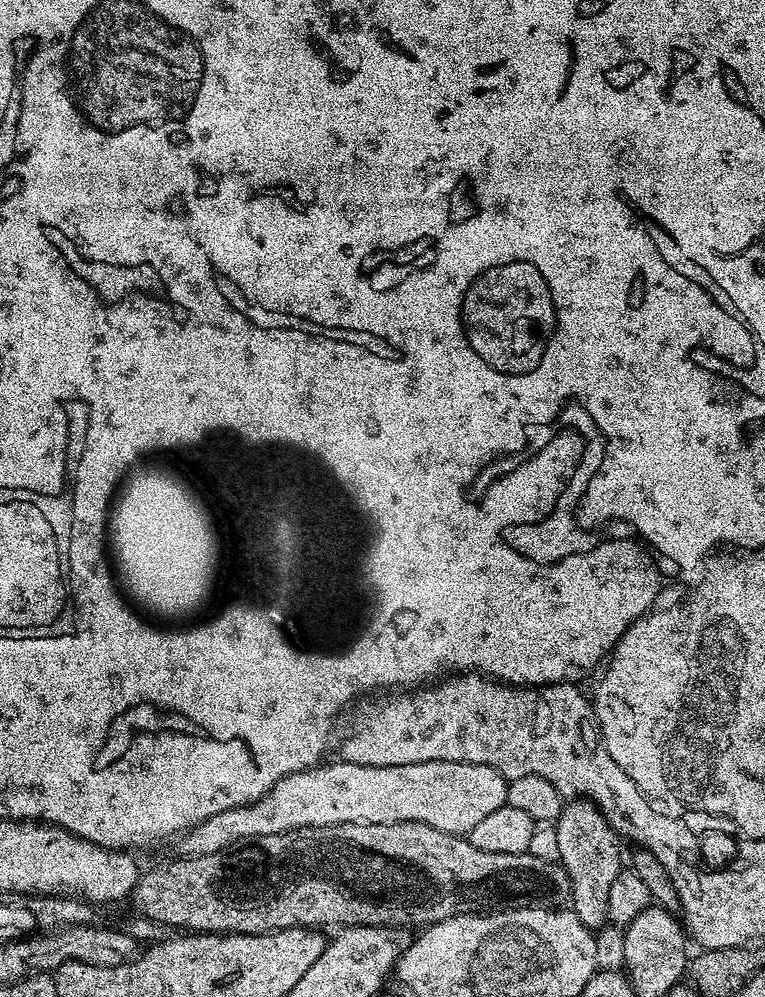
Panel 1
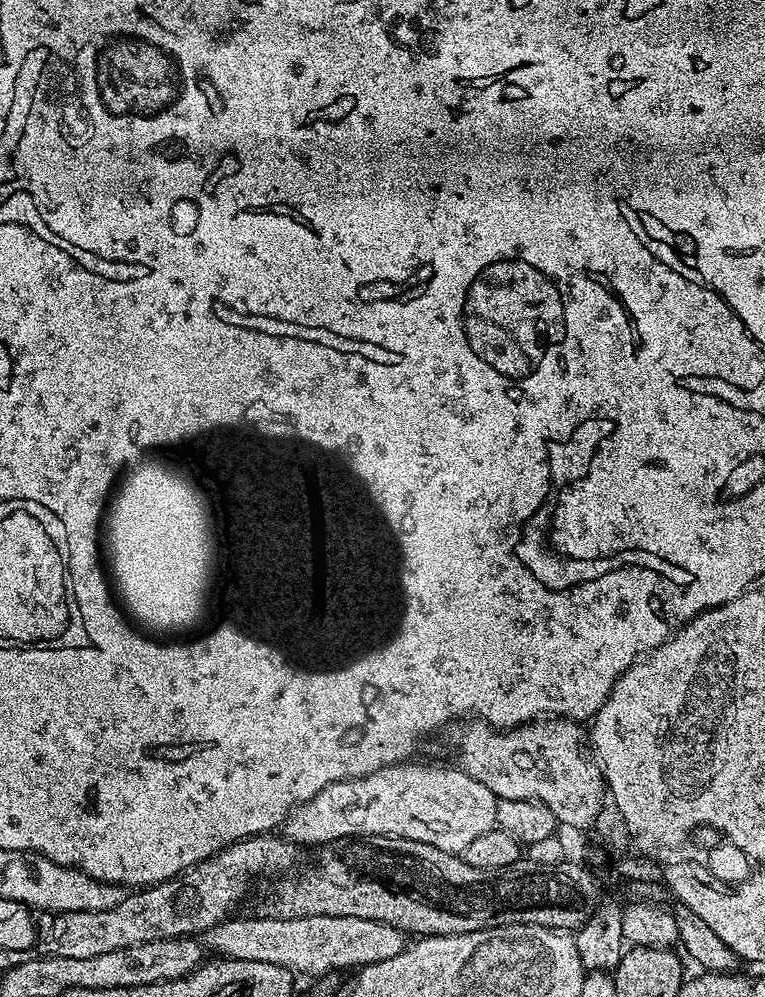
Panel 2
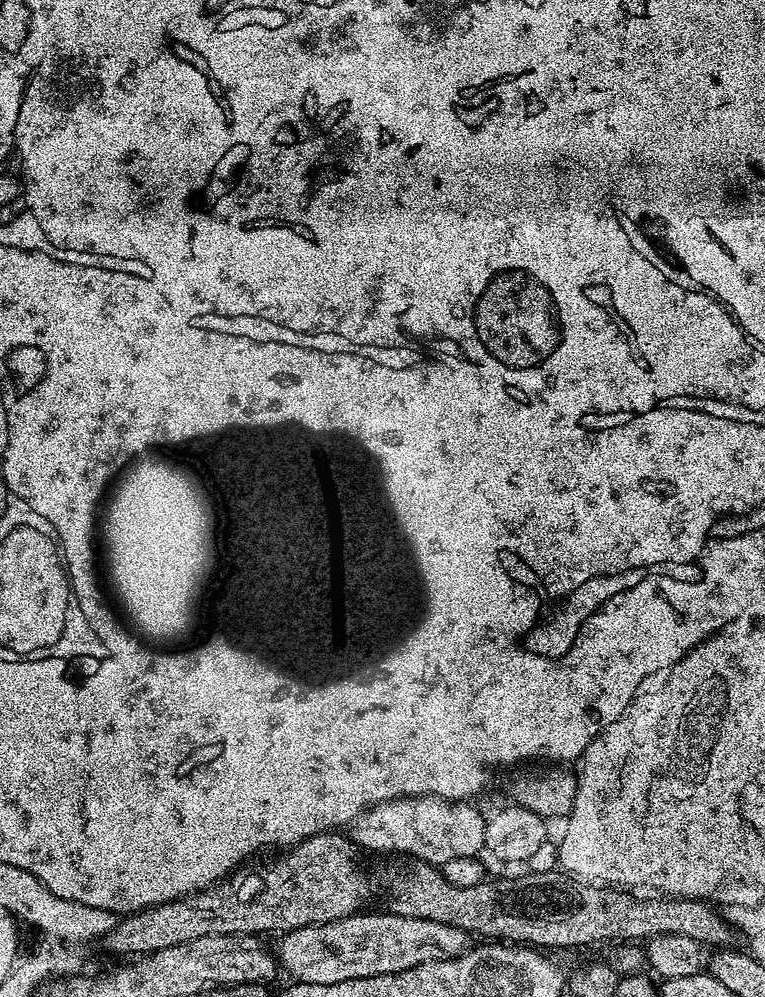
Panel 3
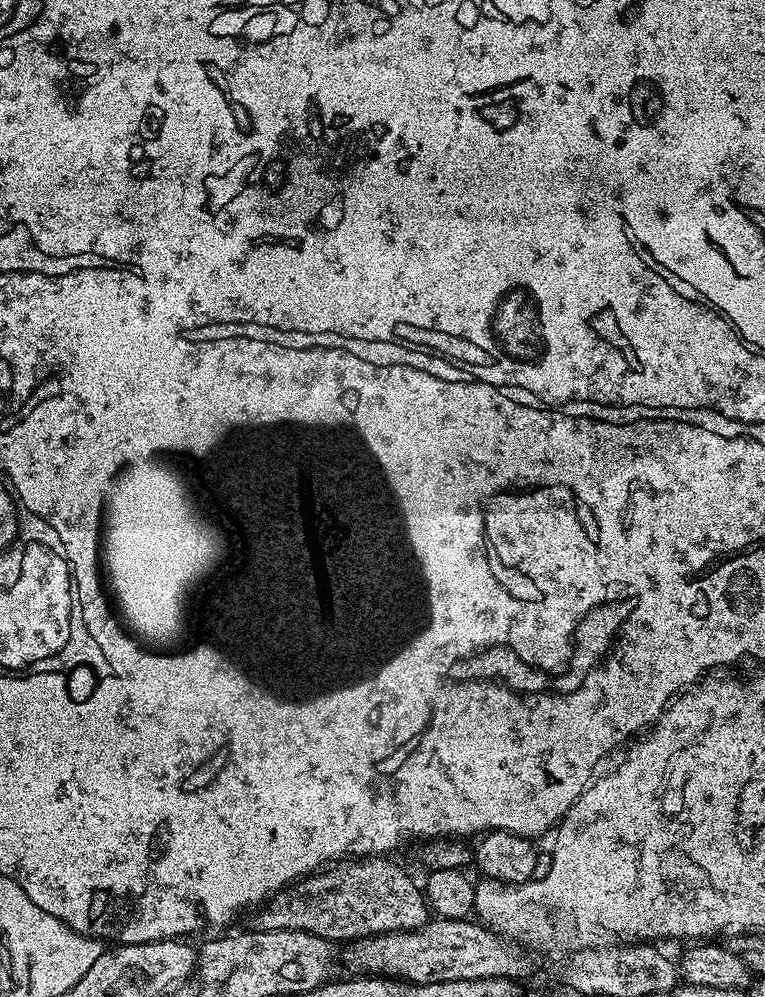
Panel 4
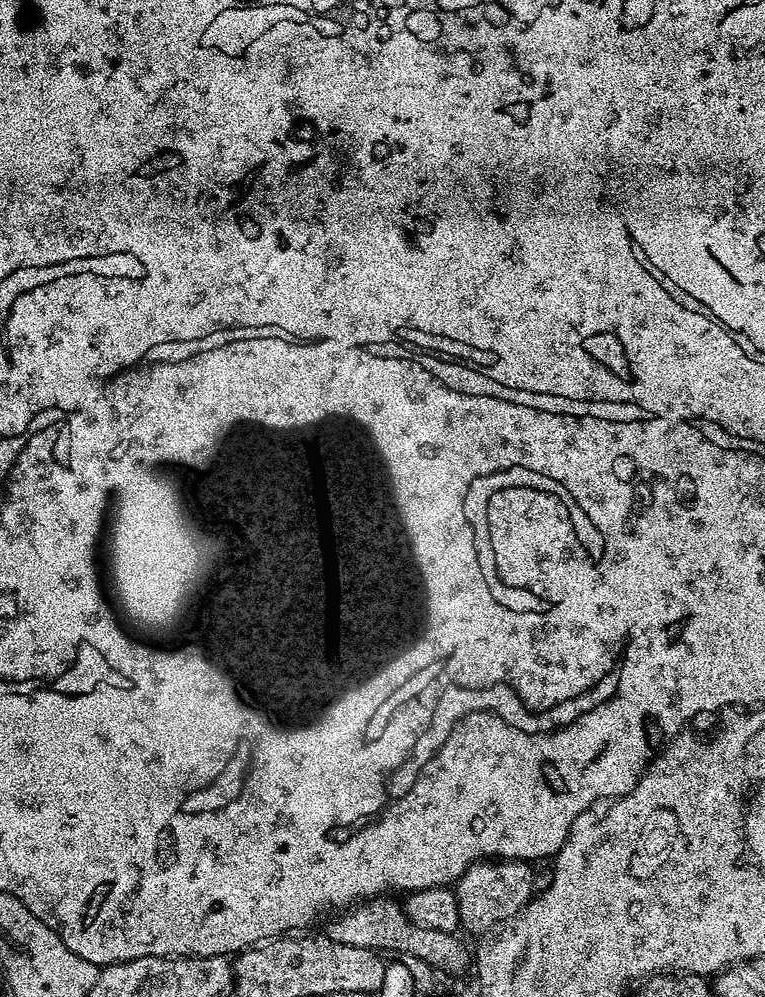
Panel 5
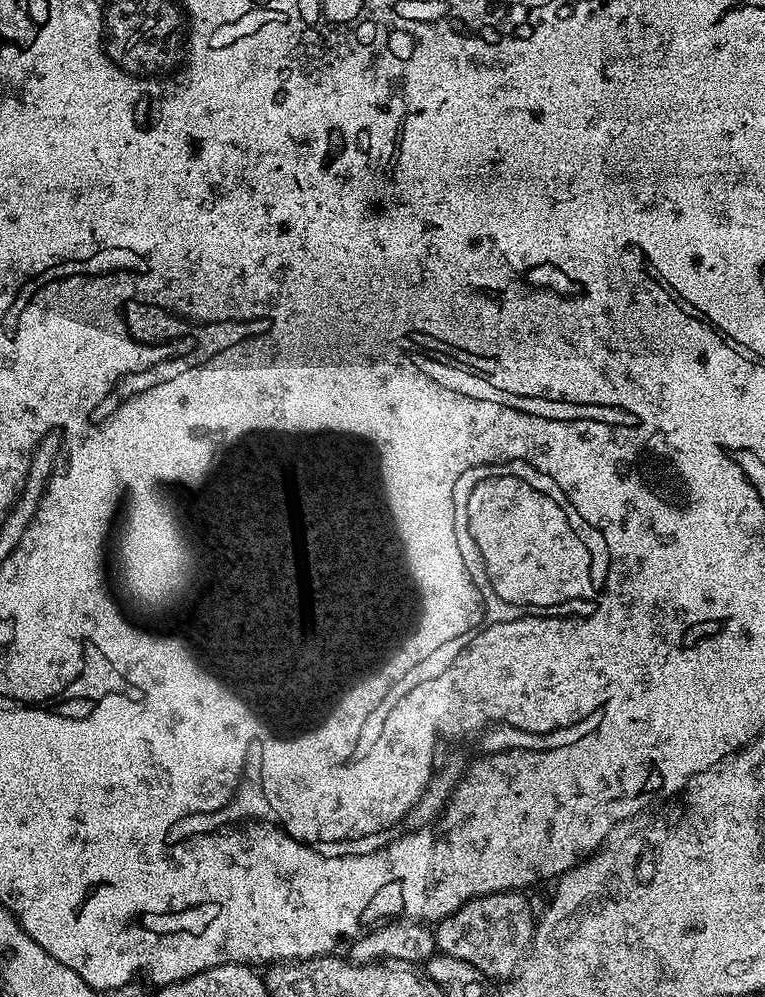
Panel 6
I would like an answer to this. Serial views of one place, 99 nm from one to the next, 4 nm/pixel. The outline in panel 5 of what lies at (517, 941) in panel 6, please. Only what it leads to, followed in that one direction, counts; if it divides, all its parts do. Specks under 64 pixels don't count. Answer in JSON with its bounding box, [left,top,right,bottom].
[454,858,534,933]

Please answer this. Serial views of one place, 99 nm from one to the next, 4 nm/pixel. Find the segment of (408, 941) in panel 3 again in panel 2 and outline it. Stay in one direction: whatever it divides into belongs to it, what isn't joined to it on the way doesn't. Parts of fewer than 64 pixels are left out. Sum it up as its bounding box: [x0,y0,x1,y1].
[202,914,406,976]

